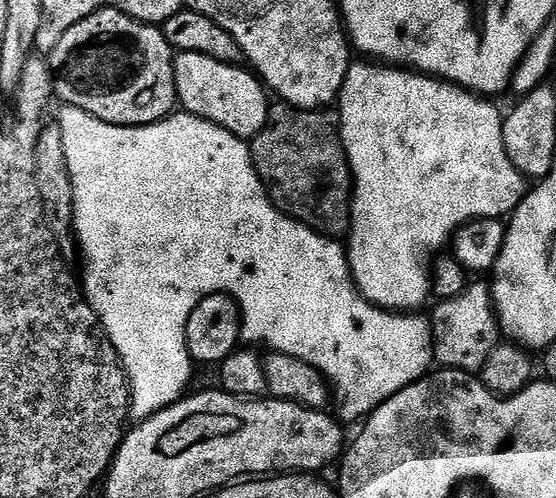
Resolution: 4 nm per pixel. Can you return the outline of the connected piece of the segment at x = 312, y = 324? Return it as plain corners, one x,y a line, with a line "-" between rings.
66,105
60,106
59,119
57,119
57,125
61,129
61,137
65,141
65,161
69,161
69,177
73,181
73,201
75,202
75,237
77,240
78,250
81,252
81,263
83,259
83,275
81,271
81,286
83,288
83,294
86,295
88,303
91,308
99,314
99,323
105,329
105,333
109,337
109,341
117,349
119,354
119,360
123,362
123,370
127,373
127,380
131,383
131,415
136,420
142,421
149,418
150,415
155,415
161,409
165,409
169,405
178,403
180,399
184,398
185,392
188,390
187,382
191,379
191,367
193,368
193,360
189,349
187,348
187,322
189,317
193,313
193,309
197,309
197,305
210,295
230,295
239,305
239,313
241,316
241,339
244,344
247,345
259,345
255,343
264,343
267,346
268,352
280,351
285,353
289,357
297,357
297,361
305,361
309,365
313,365
313,369
320,371
327,380
330,390
333,392
333,403
339,406
337,415
344,424
355,423
366,420
367,416
371,412
376,411
385,400
389,397
393,397
397,393
401,393
401,389
405,389
409,385
413,385
418,379
423,378
428,374
431,362
436,359
439,362
438,366
443,369
450,369
452,371
465,371
468,373
478,372
485,365
485,361
489,357
489,353
493,351
496,345
500,342
501,332
499,324
497,322
497,316
495,314
495,304
491,297
490,286
486,282
475,283
475,281
468,282
467,288
463,290
460,295
453,297
452,299
445,299
436,302
434,305
435,312
431,315
431,323
423,316
423,313
392,313
390,311
383,311
379,307
375,307
369,302
364,295
360,295
359,290
355,287
355,282
351,280
351,270
347,264
347,253
342,242
336,241
334,238
319,235
311,227
306,227
304,223
298,223
295,219
290,219
285,213
281,213
271,203
271,198
267,195
267,191
263,187
263,182
259,180
259,174
257,169
253,165
253,157
251,156
251,148
244,140
236,137
233,133
229,133
225,129
221,129
217,125
213,125
209,121
205,121
201,117
196,115
189,115
186,113
175,113
170,117
161,120
160,123
150,123
144,127
118,127
112,123
106,123
101,121
97,117
93,117
89,113
85,113
85,109
77,109
76,107
69,107

